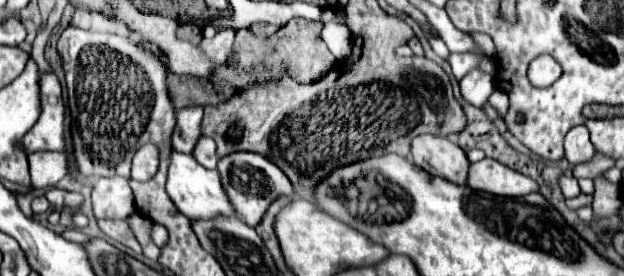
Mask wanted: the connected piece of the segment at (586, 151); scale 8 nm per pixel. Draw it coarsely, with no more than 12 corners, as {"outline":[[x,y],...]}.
{"outline":[[585,125],[565,135],[565,157],[577,165],[589,161],[595,147]]}

